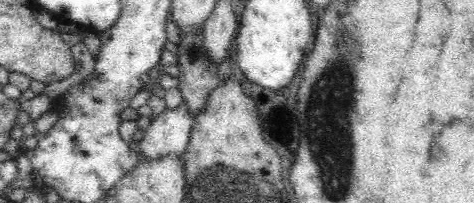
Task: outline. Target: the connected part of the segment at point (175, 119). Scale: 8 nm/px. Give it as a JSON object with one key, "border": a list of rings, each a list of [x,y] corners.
{"border":[[[188,109],[164,112],[152,122],[139,142],[141,151],[151,160],[159,160],[169,155],[182,155],[190,142],[194,119]]]}

